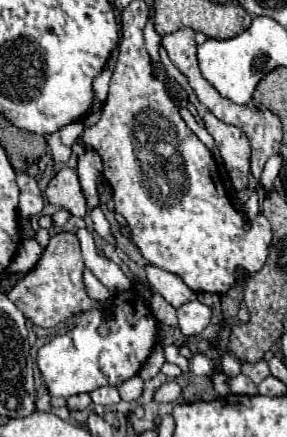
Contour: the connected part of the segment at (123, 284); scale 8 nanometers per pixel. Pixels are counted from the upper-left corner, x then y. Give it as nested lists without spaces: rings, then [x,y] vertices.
[[[79,229],[77,237],[81,241],[81,251],[85,257],[85,267],[111,291],[111,295],[117,295],[121,291],[127,291],[133,287],[133,283],[125,277],[125,273],[109,259],[99,257],[95,251],[93,237],[87,229]]]

